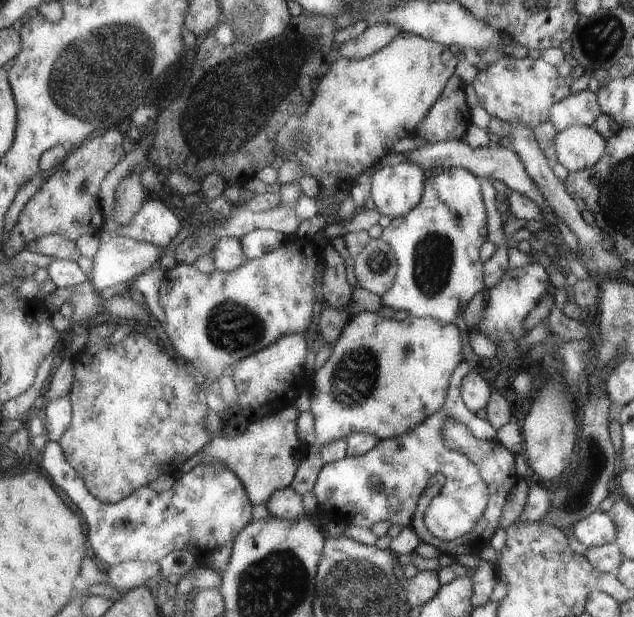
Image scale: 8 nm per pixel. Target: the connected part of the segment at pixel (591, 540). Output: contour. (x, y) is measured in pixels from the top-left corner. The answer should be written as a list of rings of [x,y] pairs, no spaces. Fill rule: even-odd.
[[[596,510],[575,522],[566,534],[589,549],[614,540],[614,522],[605,512]]]

